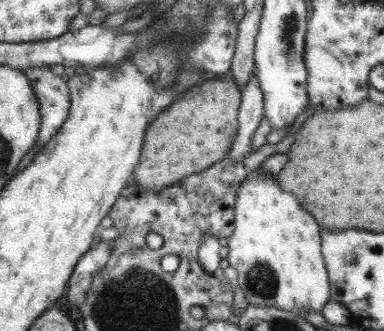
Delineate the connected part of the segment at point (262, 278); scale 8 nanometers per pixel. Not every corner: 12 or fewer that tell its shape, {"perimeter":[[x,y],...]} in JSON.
{"perimeter":[[274,177],[235,200],[227,261],[254,306],[321,312],[320,228]]}

